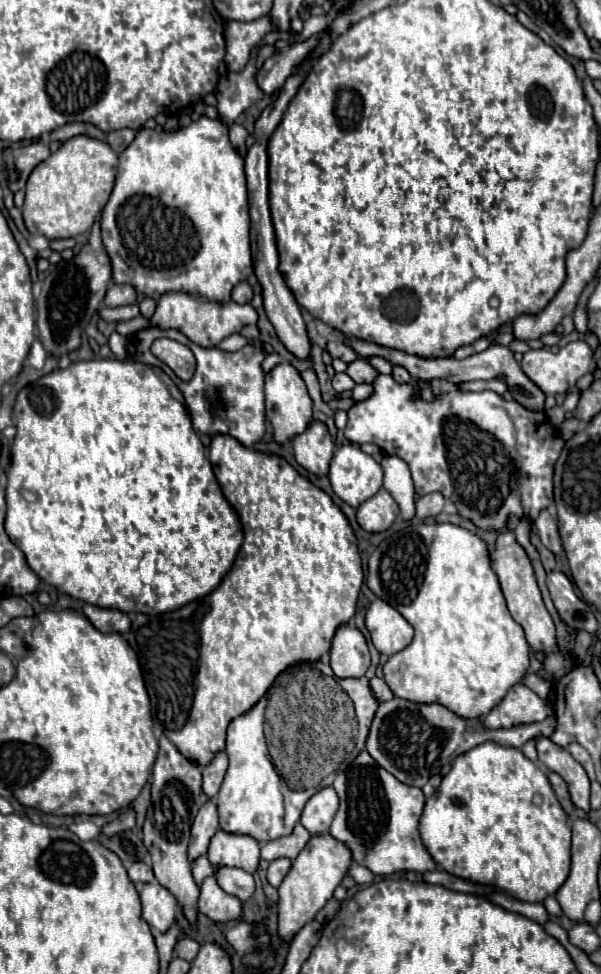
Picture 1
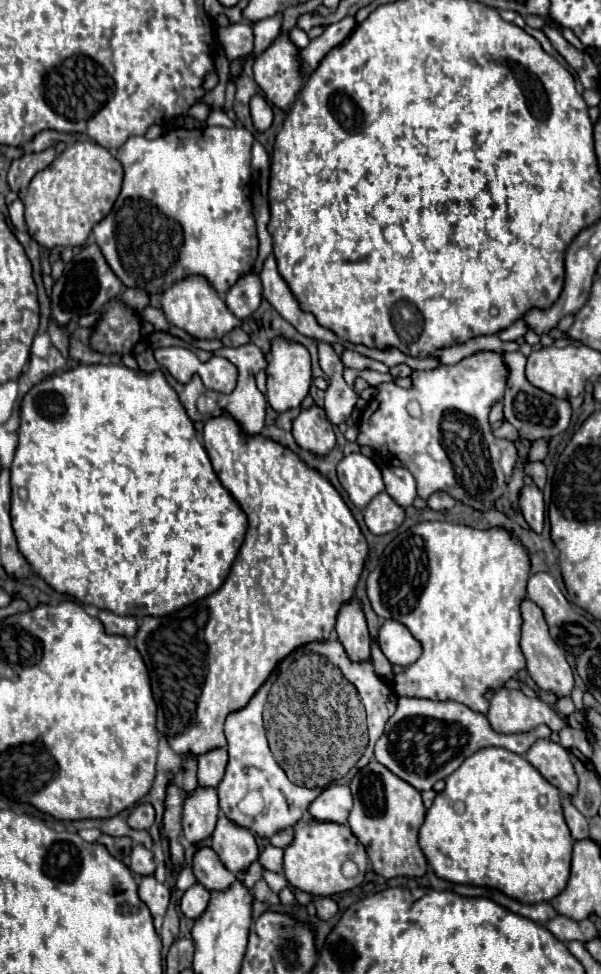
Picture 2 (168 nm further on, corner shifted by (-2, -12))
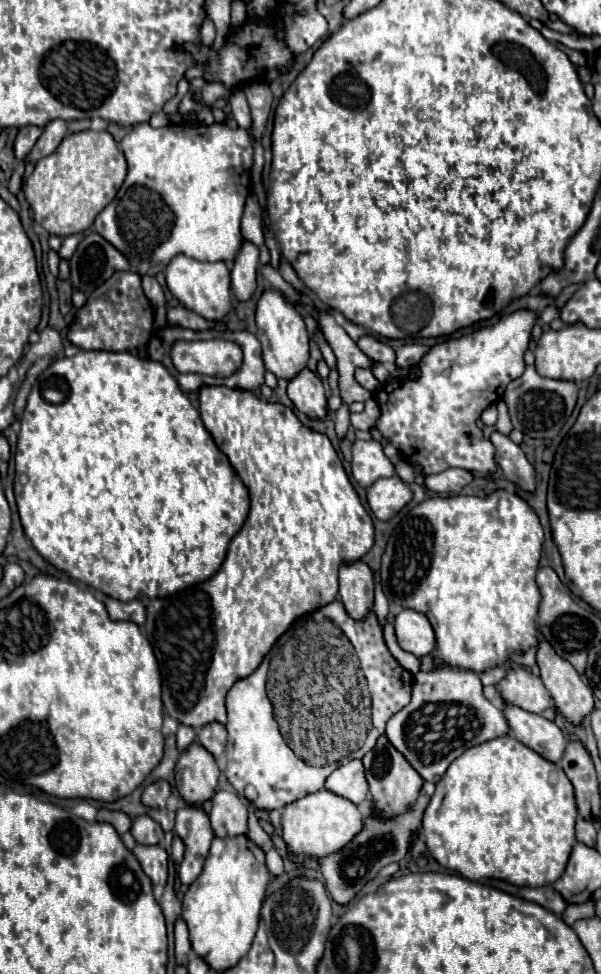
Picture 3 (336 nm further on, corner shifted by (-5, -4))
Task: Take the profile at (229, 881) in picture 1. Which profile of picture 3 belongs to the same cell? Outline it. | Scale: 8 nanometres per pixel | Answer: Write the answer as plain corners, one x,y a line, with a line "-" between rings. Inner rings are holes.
185,804
177,810
175,832
183,838
187,846
185,858
179,866
179,878
183,884
191,884
201,874
203,862
207,858
207,848
215,838
209,824
209,816
201,806

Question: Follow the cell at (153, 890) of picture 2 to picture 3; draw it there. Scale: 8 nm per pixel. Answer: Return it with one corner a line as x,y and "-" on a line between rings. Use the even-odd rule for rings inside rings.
135,844
133,854
139,860
143,872
153,880
153,884
165,884
165,880
167,880
167,852
159,844
153,844
153,846

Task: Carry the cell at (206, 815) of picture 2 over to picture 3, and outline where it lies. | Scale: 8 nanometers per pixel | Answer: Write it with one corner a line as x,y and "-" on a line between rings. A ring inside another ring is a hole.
193,742
179,754
175,766
175,786
185,802
203,804
215,794
219,768
215,758
199,744

